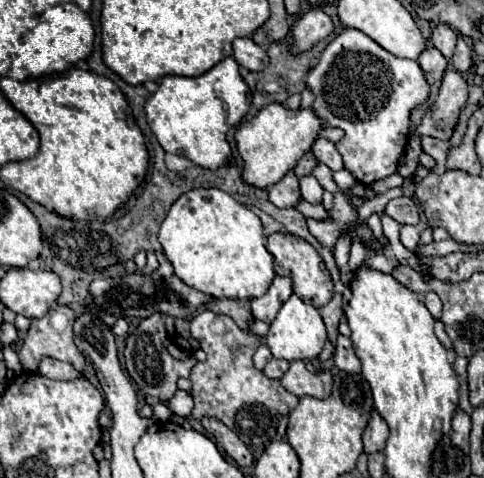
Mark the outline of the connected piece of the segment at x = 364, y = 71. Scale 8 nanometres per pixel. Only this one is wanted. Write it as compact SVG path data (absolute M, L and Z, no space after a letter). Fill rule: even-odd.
M345 28L333 42L327 44L317 66L307 74L307 88L315 92L313 110L323 120L323 126L325 128L337 126L345 130L343 140L337 142L337 150L343 156L345 168L351 170L351 174L361 184L371 184L375 180L395 174L397 160L403 154L403 148L407 144L409 112L417 104L429 98L429 84L423 76L421 66L415 60L397 58L385 48L381 48L377 42L373 42L361 30Z

